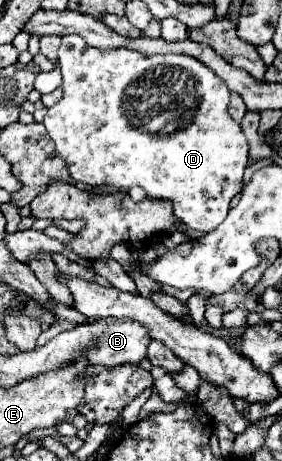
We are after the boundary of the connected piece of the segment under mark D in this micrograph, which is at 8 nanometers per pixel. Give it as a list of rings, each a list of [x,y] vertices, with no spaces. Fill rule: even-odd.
[[[74,33],[72,35],[62,35],[58,61],[60,61],[60,71],[62,71],[62,77],[64,77],[64,83],[62,83],[64,97],[54,107],[48,109],[48,113],[46,113],[42,123],[46,125],[46,131],[48,131],[50,139],[56,143],[58,153],[66,159],[72,179],[76,183],[86,183],[90,187],[114,185],[118,189],[130,189],[132,185],[140,185],[148,193],[148,197],[170,199],[174,203],[174,215],[186,227],[196,229],[196,231],[214,231],[226,219],[232,197],[242,191],[242,177],[244,177],[244,169],[246,169],[246,163],[248,163],[246,137],[244,137],[244,133],[240,129],[240,123],[230,119],[230,115],[226,111],[228,103],[230,103],[230,91],[228,91],[226,83],[194,57],[186,57],[186,55],[152,55],[152,57],[144,57],[142,53],[132,51],[132,49],[100,51],[100,49],[94,49],[94,47],[86,45],[86,41],[80,35],[74,35]]]

